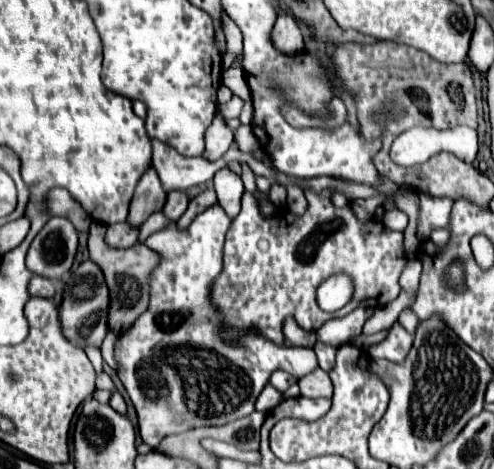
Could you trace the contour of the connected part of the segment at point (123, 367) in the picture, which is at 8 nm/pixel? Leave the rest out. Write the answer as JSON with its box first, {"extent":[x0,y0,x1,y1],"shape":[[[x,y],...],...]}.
{"extent":[116,203,318,449],"shape":[[[214,203],[204,213],[200,213],[186,231],[170,225],[146,239],[146,245],[160,253],[162,261],[150,275],[150,307],[138,317],[134,327],[116,341],[116,359],[120,363],[120,381],[124,383],[138,413],[140,437],[152,449],[166,435],[182,433],[196,427],[218,427],[250,415],[260,391],[266,387],[270,375],[276,369],[302,379],[318,367],[313,348],[274,345],[256,333],[248,333],[240,345],[222,343],[218,335],[218,313],[210,303],[210,287],[222,271],[222,247],[230,223],[232,221],[226,211],[218,203]]]}

